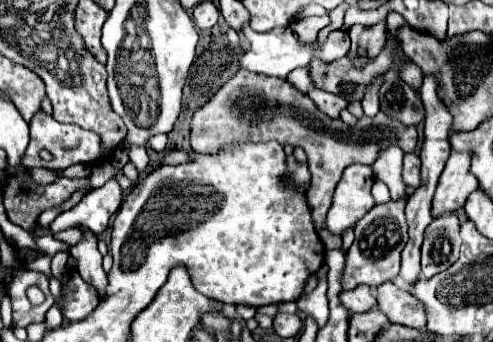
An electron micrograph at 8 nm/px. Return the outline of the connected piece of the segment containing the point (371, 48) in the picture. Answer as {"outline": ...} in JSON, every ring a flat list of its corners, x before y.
{"outline":[[383,19,377,25,369,25,369,27,367,25,353,25,349,29,349,35,351,35,353,49,367,47,367,53,371,57,375,57,375,55,379,55,379,51,387,43,387,23]]}

